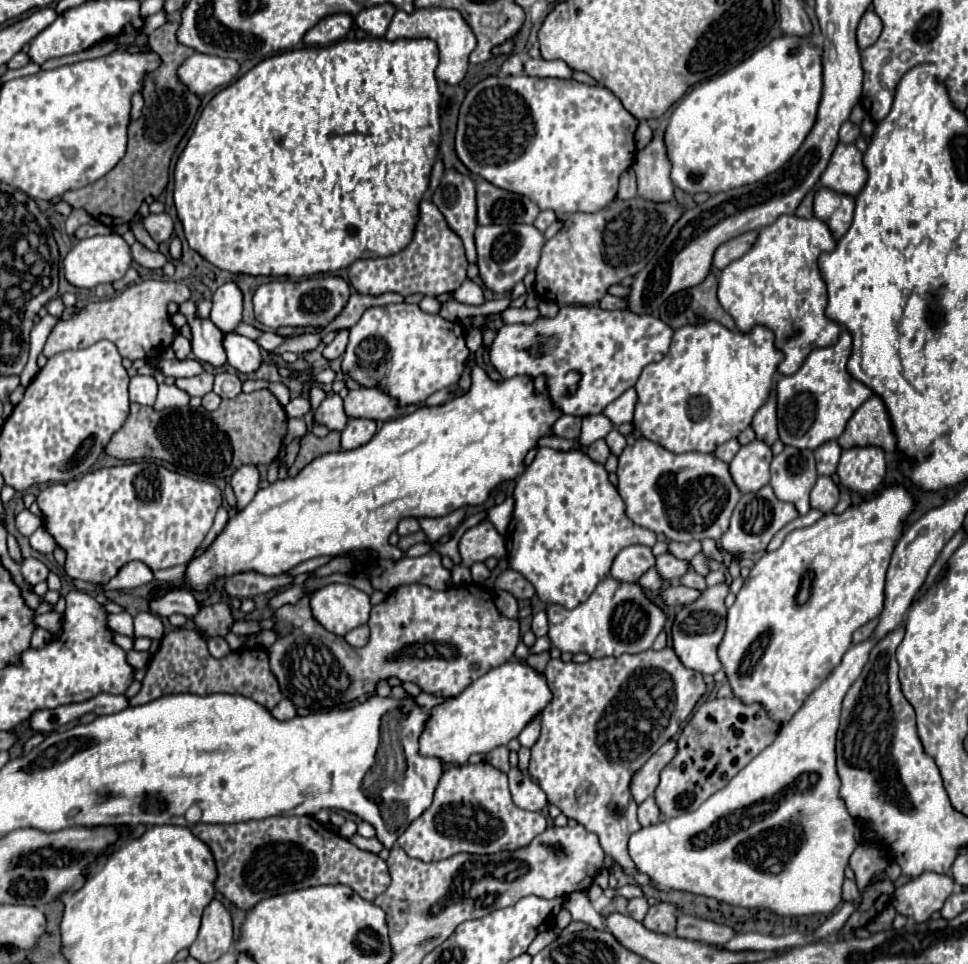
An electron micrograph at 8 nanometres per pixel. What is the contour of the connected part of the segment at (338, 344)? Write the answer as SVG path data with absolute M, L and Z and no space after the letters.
M341 330L341 332L335 336L335 340L325 346L323 358L325 358L325 360L335 360L335 358L339 358L339 356L345 352L347 336L349 336L349 332L347 332L347 330Z

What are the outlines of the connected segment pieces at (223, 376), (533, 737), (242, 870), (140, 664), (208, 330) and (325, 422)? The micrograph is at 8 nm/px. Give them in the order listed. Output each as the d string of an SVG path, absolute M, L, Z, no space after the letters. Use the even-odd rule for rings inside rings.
M219 372L215 374L215 394L221 398L235 398L241 392L241 380L235 374Z
M535 718L535 722L529 722L529 724L523 728L523 732L521 732L519 738L517 738L521 746L531 748L531 746L537 742L537 738L539 738L539 722L541 722L541 718Z
M277 816L239 824L199 822L191 832L209 846L215 858L215 890L243 910L253 908L263 898L321 884L345 884L363 900L373 900L391 882L387 864L377 854L359 850L347 838L327 830L313 816Z
M131 650L126 656L127 662L131 664L135 669L145 668L151 660L151 653L149 652L136 652ZM150 658L150 659L149 659Z
M191 300L181 304L181 314L185 314L191 324L195 358L215 368L227 364L227 354L223 354L223 332L211 320L195 318L195 304Z
M329 394L321 404L319 408L315 410L315 416L313 416L315 424L321 424L321 426L327 426L329 430L343 430L345 424L347 424L347 414L343 410L343 400L339 394Z

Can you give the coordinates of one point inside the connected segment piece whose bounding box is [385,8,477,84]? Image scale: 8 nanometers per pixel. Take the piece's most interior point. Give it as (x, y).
(455, 40)

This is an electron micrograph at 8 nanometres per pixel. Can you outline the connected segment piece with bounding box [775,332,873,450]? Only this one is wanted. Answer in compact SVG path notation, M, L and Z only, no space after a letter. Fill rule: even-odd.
M841 332L835 346L815 348L795 374L781 376L781 380L775 384L779 438L785 446L815 450L823 442L837 440L853 412L873 394L865 384L849 376L845 368L849 356L851 334Z

